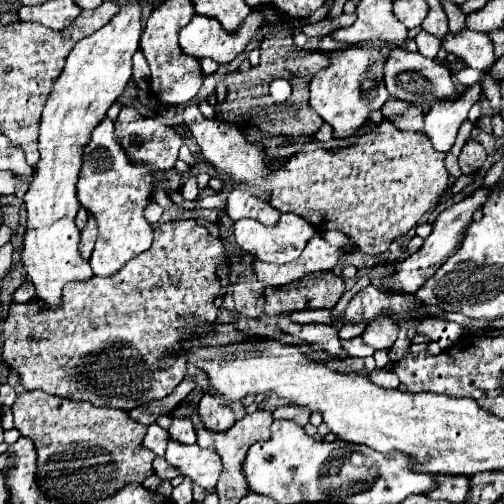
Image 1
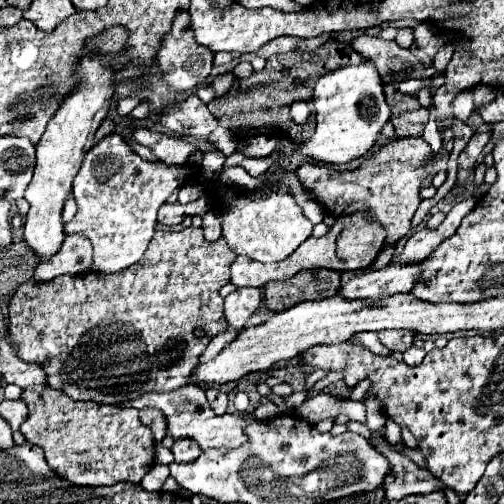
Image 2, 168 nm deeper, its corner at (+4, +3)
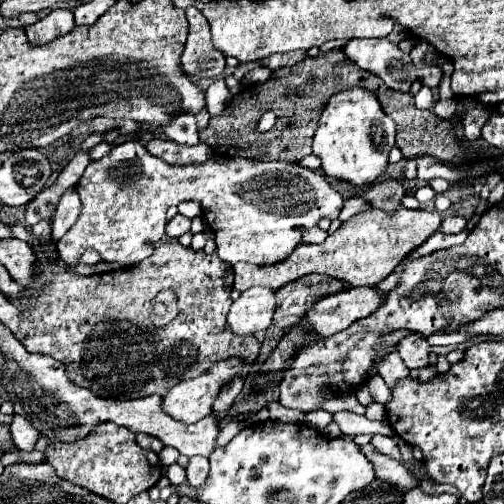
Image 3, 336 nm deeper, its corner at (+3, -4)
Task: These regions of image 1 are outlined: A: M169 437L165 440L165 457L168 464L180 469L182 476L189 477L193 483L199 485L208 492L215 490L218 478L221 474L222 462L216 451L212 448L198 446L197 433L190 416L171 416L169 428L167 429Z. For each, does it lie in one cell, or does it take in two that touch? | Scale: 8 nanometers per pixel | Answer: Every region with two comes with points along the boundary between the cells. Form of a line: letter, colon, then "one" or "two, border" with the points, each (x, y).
A: two, border (169, 436), (185, 443), (196, 442)

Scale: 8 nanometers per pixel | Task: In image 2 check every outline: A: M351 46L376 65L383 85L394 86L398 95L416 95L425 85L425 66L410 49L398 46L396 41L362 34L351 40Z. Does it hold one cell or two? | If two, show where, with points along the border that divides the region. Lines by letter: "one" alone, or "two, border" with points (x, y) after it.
A: one

